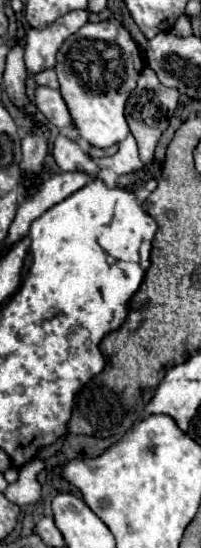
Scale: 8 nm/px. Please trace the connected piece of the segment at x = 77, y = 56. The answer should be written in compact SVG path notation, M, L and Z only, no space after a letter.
M115 17L83 25L61 45L55 65L61 95L79 135L89 145L111 147L131 133L125 121L125 103L145 65L139 45Z

